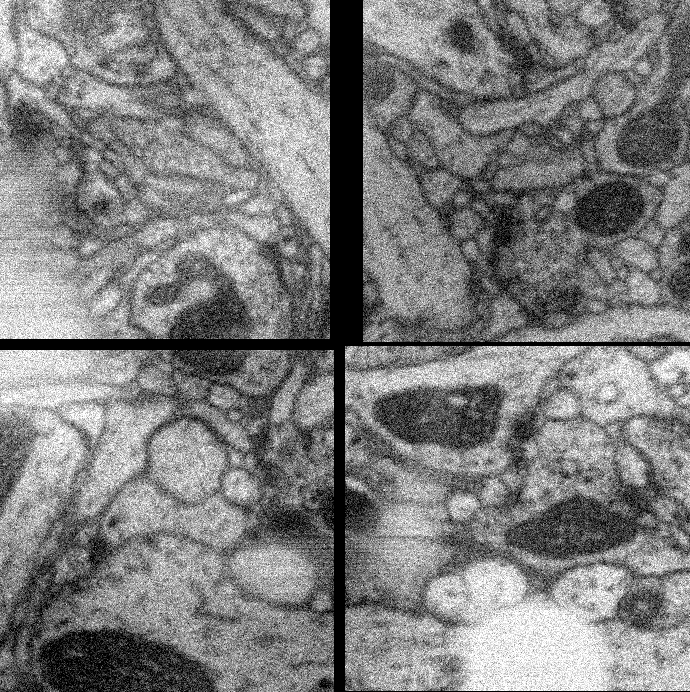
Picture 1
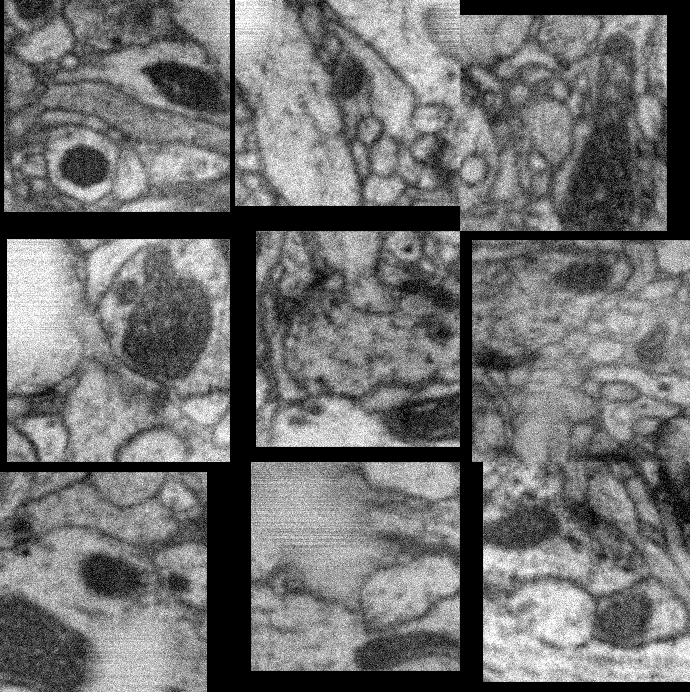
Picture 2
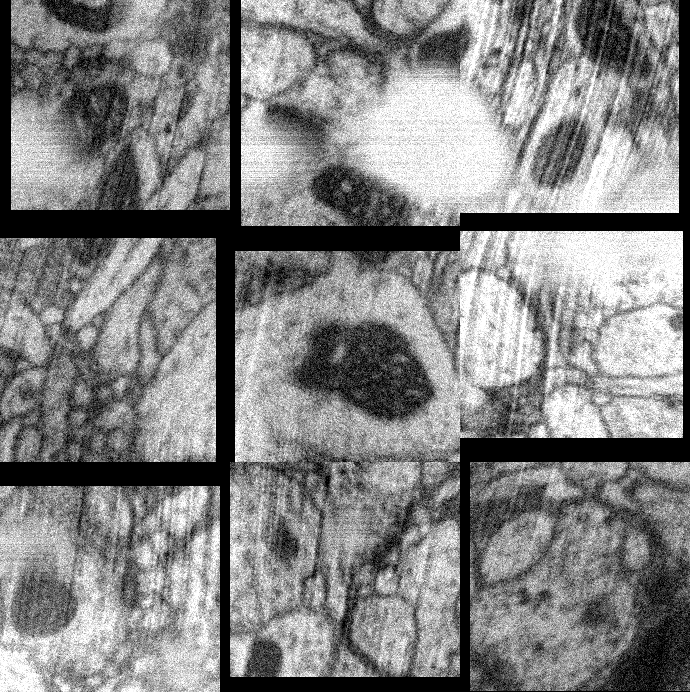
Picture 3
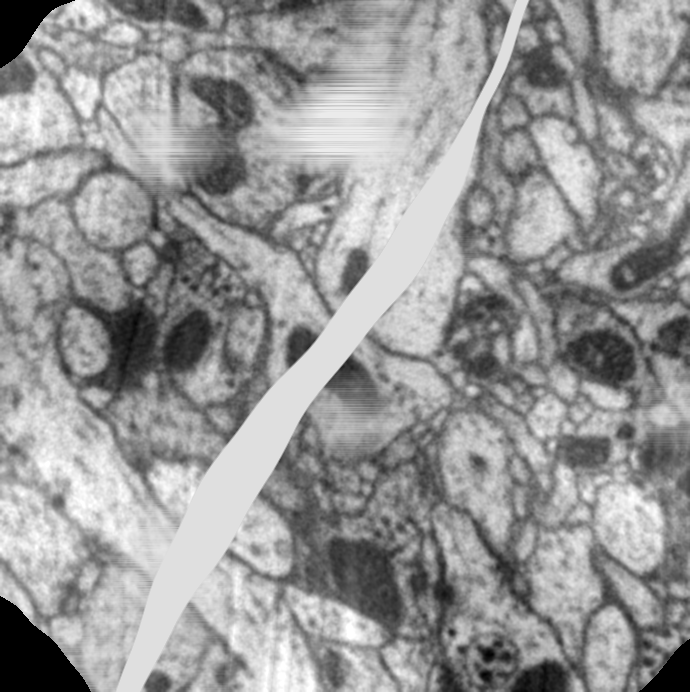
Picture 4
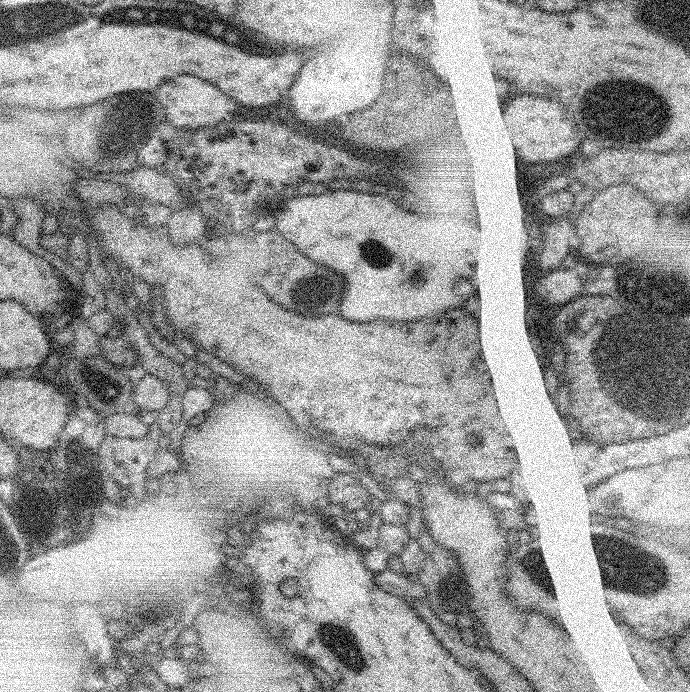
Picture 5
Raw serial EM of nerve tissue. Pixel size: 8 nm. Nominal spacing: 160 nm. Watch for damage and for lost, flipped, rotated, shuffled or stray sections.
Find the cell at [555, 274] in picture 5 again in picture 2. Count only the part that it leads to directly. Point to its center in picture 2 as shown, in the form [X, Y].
[208, 410]

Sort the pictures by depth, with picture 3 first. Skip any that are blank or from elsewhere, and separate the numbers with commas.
3, 4, 1, 2, 5

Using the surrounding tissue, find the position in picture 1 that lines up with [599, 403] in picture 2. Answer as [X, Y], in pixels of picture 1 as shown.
[638, 368]

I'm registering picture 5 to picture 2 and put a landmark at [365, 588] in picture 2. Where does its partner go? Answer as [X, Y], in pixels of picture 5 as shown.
[376, 102]

